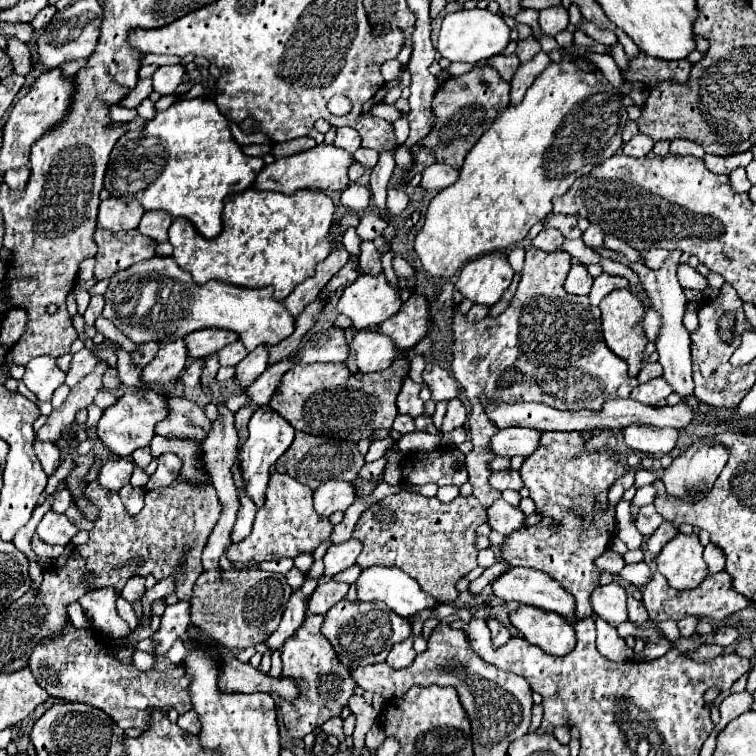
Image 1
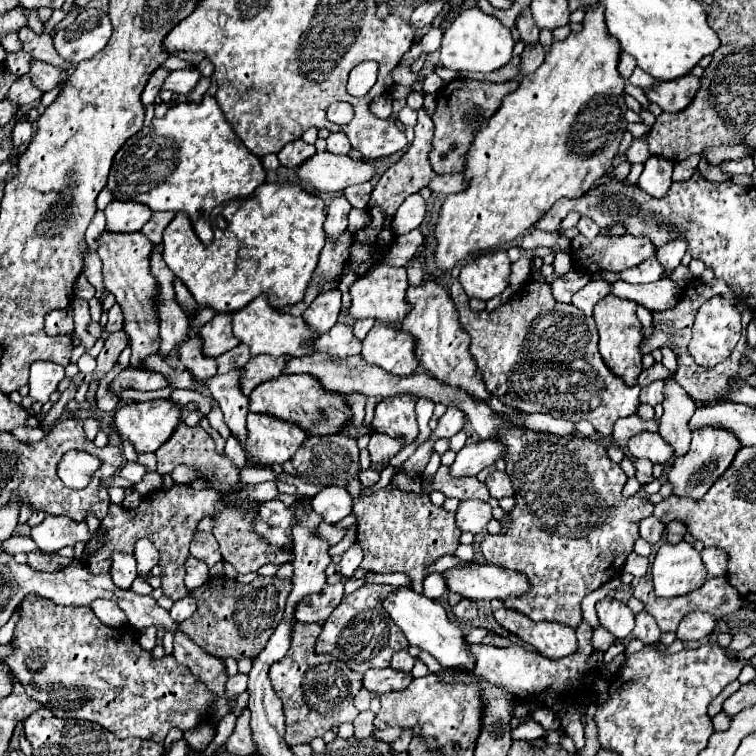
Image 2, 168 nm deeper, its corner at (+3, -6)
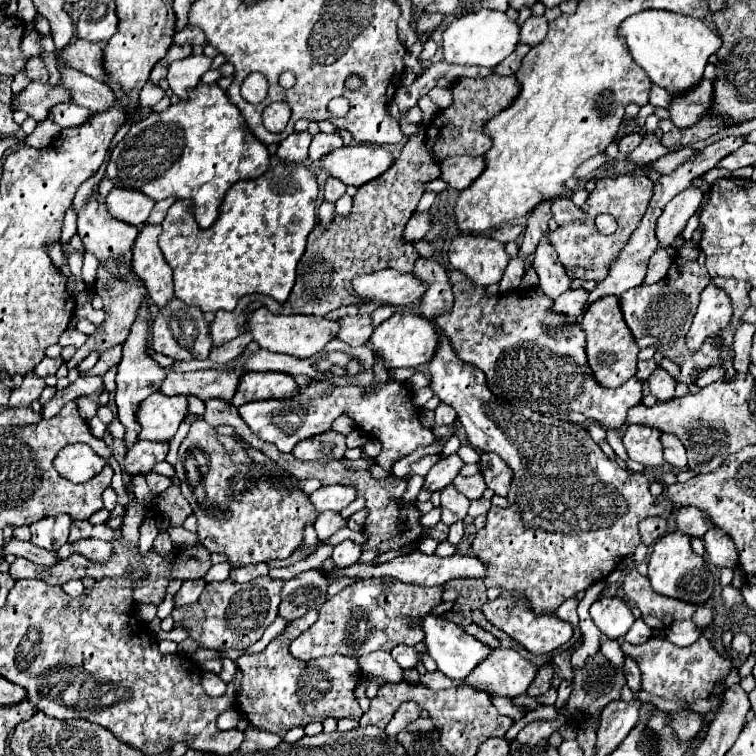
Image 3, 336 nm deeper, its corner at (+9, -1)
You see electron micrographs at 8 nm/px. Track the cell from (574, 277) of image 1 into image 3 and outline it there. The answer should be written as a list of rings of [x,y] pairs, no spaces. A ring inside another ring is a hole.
[[[544,236],[536,248],[534,254],[534,270],[538,274],[538,286],[542,288],[542,292],[548,298],[556,298],[562,292],[566,292],[570,288],[570,278],[564,270],[564,266],[560,266],[560,260],[556,258],[556,250],[552,244],[548,244],[548,238]]]

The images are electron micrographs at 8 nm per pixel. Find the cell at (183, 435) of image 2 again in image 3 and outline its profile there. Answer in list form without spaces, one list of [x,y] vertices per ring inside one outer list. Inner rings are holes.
[[[200,418],[192,422],[186,440],[180,444],[176,476],[182,482],[180,490],[184,498],[190,502],[192,512],[198,518],[200,544],[210,552],[226,554],[230,564],[256,564],[272,558],[288,558],[304,540],[304,526],[314,524],[320,512],[312,506],[308,494],[302,492],[298,480],[272,474],[272,470],[264,470],[262,466],[256,466],[250,460],[234,462],[236,458],[232,450],[244,450],[244,446],[240,446],[234,436],[220,436],[216,428],[212,428]]]

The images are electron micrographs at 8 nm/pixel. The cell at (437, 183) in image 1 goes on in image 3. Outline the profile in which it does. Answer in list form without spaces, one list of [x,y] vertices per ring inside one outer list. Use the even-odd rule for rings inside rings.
[[[452,156],[442,162],[442,180],[456,190],[466,190],[482,172],[484,156]]]

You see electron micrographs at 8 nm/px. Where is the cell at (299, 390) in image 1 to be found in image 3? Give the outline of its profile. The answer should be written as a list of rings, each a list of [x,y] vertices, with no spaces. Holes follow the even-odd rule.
[[[246,372],[242,374],[236,394],[232,396],[232,406],[242,406],[254,400],[268,398],[290,398],[298,392],[298,384],[290,374],[284,372]]]

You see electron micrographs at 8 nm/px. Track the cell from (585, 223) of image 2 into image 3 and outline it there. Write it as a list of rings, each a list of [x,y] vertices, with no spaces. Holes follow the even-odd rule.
[[[564,194],[564,198],[554,198],[552,200],[552,212],[554,212],[554,220],[558,224],[564,224],[564,222],[570,222],[574,218],[582,218],[584,216],[580,212],[580,208],[574,206],[570,196],[566,196],[566,194]]]

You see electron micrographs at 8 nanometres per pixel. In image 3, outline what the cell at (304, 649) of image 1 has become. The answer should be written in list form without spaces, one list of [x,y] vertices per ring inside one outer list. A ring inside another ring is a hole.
[[[310,610],[302,618],[294,620],[284,634],[272,640],[264,652],[244,654],[236,660],[238,670],[242,672],[242,684],[234,700],[234,710],[246,716],[250,726],[258,730],[272,732],[284,736],[290,728],[306,726],[308,722],[324,720],[324,718],[352,718],[360,720],[362,710],[356,702],[354,688],[358,686],[362,674],[358,660],[352,656],[322,656],[318,660],[300,662],[292,658],[288,646],[294,638],[298,638],[304,630],[308,630],[318,620],[318,612]]]

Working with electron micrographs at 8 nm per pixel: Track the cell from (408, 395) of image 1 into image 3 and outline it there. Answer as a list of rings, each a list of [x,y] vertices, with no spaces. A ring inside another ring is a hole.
[[[380,354],[374,356],[374,380],[370,384],[372,392],[366,394],[362,386],[334,386],[330,382],[312,380],[298,388],[298,394],[286,400],[258,400],[248,402],[238,408],[242,420],[252,428],[266,442],[274,442],[280,452],[290,452],[298,442],[324,434],[332,430],[332,424],[338,416],[350,416],[356,426],[366,432],[370,438],[378,438],[382,442],[380,455],[376,457],[376,464],[384,470],[392,470],[392,462],[412,454],[420,446],[432,444],[436,438],[430,428],[424,428],[420,422],[420,408],[412,404],[408,388],[400,382],[392,382],[392,372],[384,366]]]

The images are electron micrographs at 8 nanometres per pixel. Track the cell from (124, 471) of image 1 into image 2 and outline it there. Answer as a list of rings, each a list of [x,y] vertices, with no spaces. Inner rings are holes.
[[[124,463],[120,467],[118,475],[124,477],[124,479],[128,479],[128,481],[132,481],[132,483],[138,483],[144,477],[144,473],[146,473],[146,469],[140,463]]]

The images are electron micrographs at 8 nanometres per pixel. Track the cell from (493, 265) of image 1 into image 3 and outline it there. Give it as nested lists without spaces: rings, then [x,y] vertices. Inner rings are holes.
[[[458,234],[450,244],[448,258],[476,286],[498,284],[510,262],[504,244],[486,234]]]

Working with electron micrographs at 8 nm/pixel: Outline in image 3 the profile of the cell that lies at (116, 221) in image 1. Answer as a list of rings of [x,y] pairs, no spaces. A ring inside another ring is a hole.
[[[112,188],[106,196],[106,206],[114,218],[120,218],[122,222],[128,222],[132,226],[140,226],[146,222],[154,200],[146,194],[140,194],[138,190]]]

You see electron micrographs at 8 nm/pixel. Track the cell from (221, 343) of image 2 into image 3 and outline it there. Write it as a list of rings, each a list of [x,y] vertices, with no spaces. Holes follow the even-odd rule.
[[[424,134],[410,136],[396,164],[382,176],[358,188],[356,196],[352,198],[352,212],[348,216],[334,214],[330,224],[322,224],[320,220],[316,222],[316,228],[308,236],[304,258],[298,262],[298,272],[306,274],[298,274],[300,278],[296,278],[292,294],[284,304],[278,304],[268,296],[252,294],[244,296],[232,312],[216,312],[216,320],[210,324],[214,346],[226,344],[228,340],[246,332],[246,310],[254,300],[262,300],[262,304],[268,304],[268,308],[276,314],[326,316],[330,310],[340,306],[364,304],[364,298],[352,290],[354,276],[396,266],[404,266],[404,272],[412,272],[418,252],[414,250],[414,242],[406,240],[402,232],[424,194],[424,184],[440,178],[440,164],[432,162],[424,150],[424,138]]]

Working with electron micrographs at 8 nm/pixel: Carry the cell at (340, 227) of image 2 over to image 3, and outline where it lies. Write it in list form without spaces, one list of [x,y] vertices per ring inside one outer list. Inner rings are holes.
[[[328,176],[326,186],[324,186],[324,198],[326,198],[328,202],[336,202],[344,192],[346,192],[346,184],[342,184],[342,182],[340,182],[338,178],[334,178],[334,176]]]

